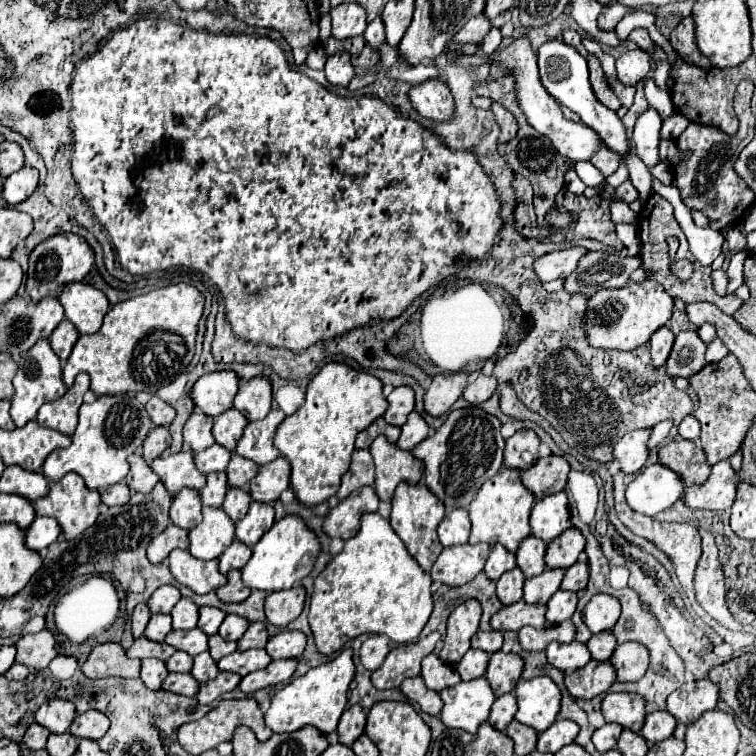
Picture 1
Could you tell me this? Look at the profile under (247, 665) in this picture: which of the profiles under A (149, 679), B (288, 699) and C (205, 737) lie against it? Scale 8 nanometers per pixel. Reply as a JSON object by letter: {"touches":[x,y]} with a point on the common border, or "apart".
{"A":"apart","B":"apart","C":"apart"}

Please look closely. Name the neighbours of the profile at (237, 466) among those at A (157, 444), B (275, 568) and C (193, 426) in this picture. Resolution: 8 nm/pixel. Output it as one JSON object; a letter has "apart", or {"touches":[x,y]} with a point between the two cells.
{"A":"apart","B":"apart","C":"apart"}

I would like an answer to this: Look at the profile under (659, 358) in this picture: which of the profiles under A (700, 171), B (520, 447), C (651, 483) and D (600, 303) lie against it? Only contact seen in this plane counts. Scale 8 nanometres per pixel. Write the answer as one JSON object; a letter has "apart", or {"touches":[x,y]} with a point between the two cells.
{"A":"apart","B":"apart","C":"apart","D":{"touches":[654,332]}}

